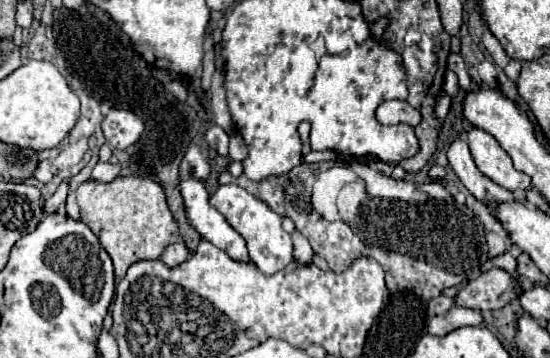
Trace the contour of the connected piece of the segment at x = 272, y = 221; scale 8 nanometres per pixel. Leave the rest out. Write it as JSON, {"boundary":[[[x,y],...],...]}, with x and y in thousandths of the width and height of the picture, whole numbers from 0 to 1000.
{"boundary":[[[431,514],[398,520],[384,547],[384,570],[409,603],[409,615],[445,665],[453,721],[467,737],[478,765],[500,765],[533,732],[533,682],[529,659],[511,637],[511,603],[500,598],[478,559],[453,542],[445,525]]]}

